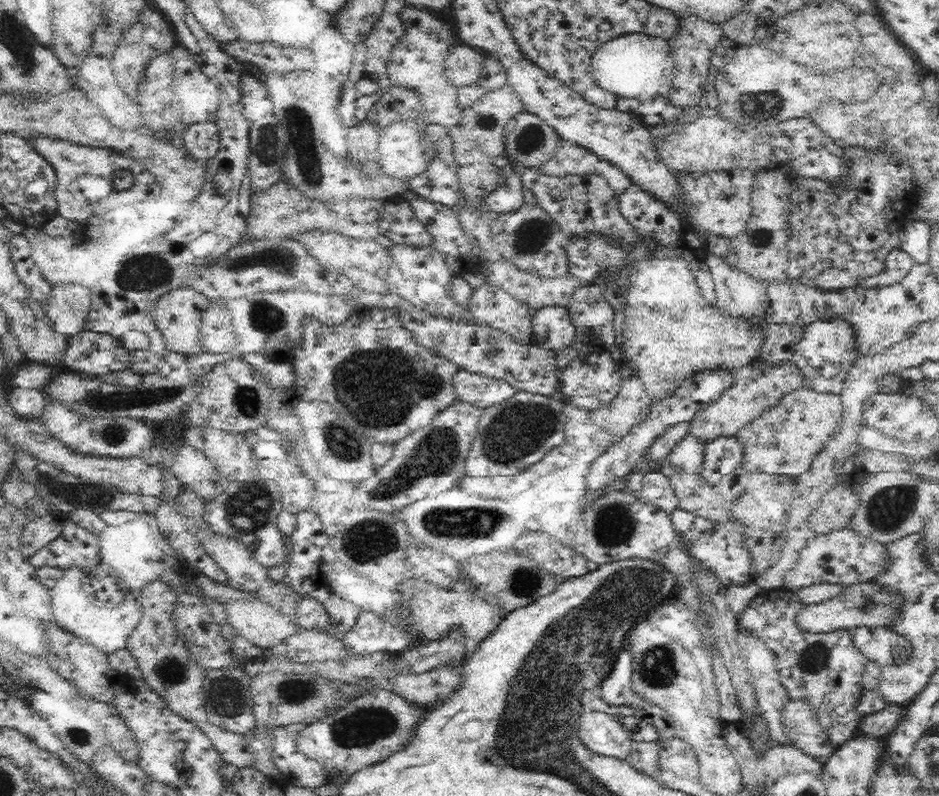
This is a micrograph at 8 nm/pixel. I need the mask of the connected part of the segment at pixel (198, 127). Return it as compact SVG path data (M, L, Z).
M200 120L189 126L183 126L186 147L195 158L212 158L217 156L221 148L217 122Z

